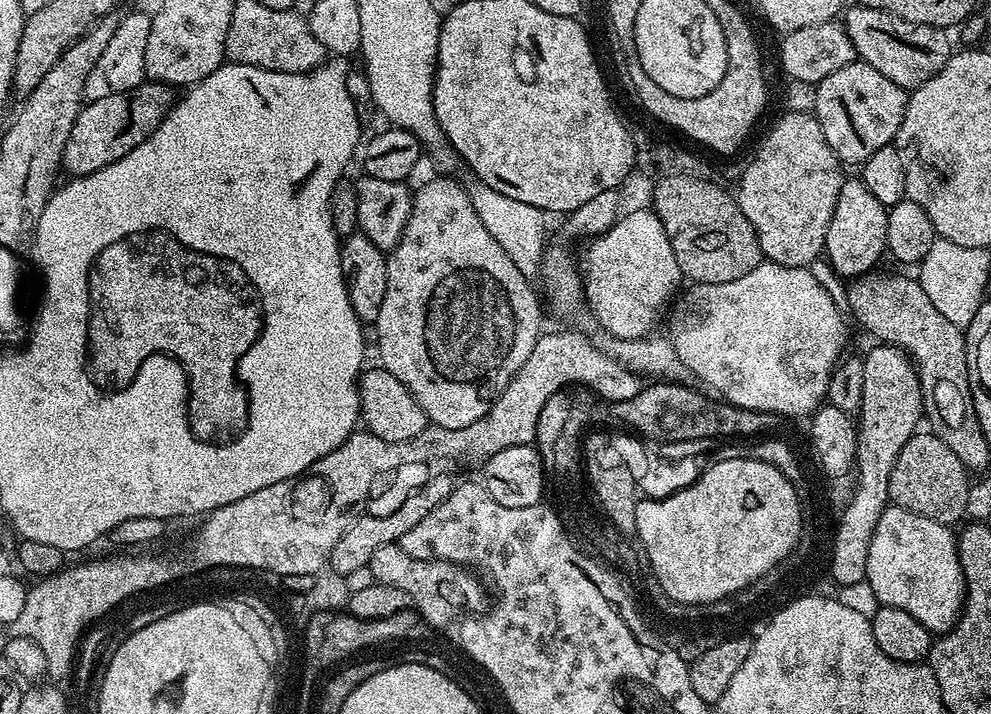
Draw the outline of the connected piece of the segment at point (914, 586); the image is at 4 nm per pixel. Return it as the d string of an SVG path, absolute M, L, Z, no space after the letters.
M885 508L882 518L878 518L878 526L870 542L870 554L866 562L867 587L872 587L872 592L880 599L881 605L906 610L906 614L918 618L918 622L922 622L928 632L949 632L960 619L964 607L964 571L958 556L957 539L957 533L947 524L922 518L922 514L914 514L905 508Z

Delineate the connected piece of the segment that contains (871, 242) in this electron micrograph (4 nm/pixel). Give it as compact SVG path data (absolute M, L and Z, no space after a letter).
M859 178L845 179L842 190L838 190L838 202L834 202L834 218L830 218L830 226L826 230L824 252L826 260L840 276L851 277L853 274L867 274L877 267L880 255L885 255L886 222L888 208L870 190L866 190L864 181Z

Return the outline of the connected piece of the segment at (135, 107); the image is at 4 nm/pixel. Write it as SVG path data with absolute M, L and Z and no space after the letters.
M145 82L139 84L137 88L128 89L127 92L115 92L106 98L98 98L85 103L74 122L74 130L70 130L70 138L66 138L63 171L65 173L68 171L67 175L72 178L85 176L94 174L99 168L105 168L118 162L118 158L126 158L126 154L130 154L130 150L134 150L134 146L146 142L146 138L150 138L150 134L154 134L160 123L167 118L174 103L172 92L173 89L167 84Z

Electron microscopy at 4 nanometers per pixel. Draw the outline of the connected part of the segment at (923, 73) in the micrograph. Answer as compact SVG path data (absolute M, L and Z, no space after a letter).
M851 8L843 13L842 23L848 30L850 42L854 42L857 57L863 63L874 66L878 74L886 74L890 82L902 89L922 86L922 82L934 78L934 74L938 74L938 70L942 70L942 66L946 66L952 57L954 45L948 41L949 33L943 28L906 22L889 12L873 8Z

